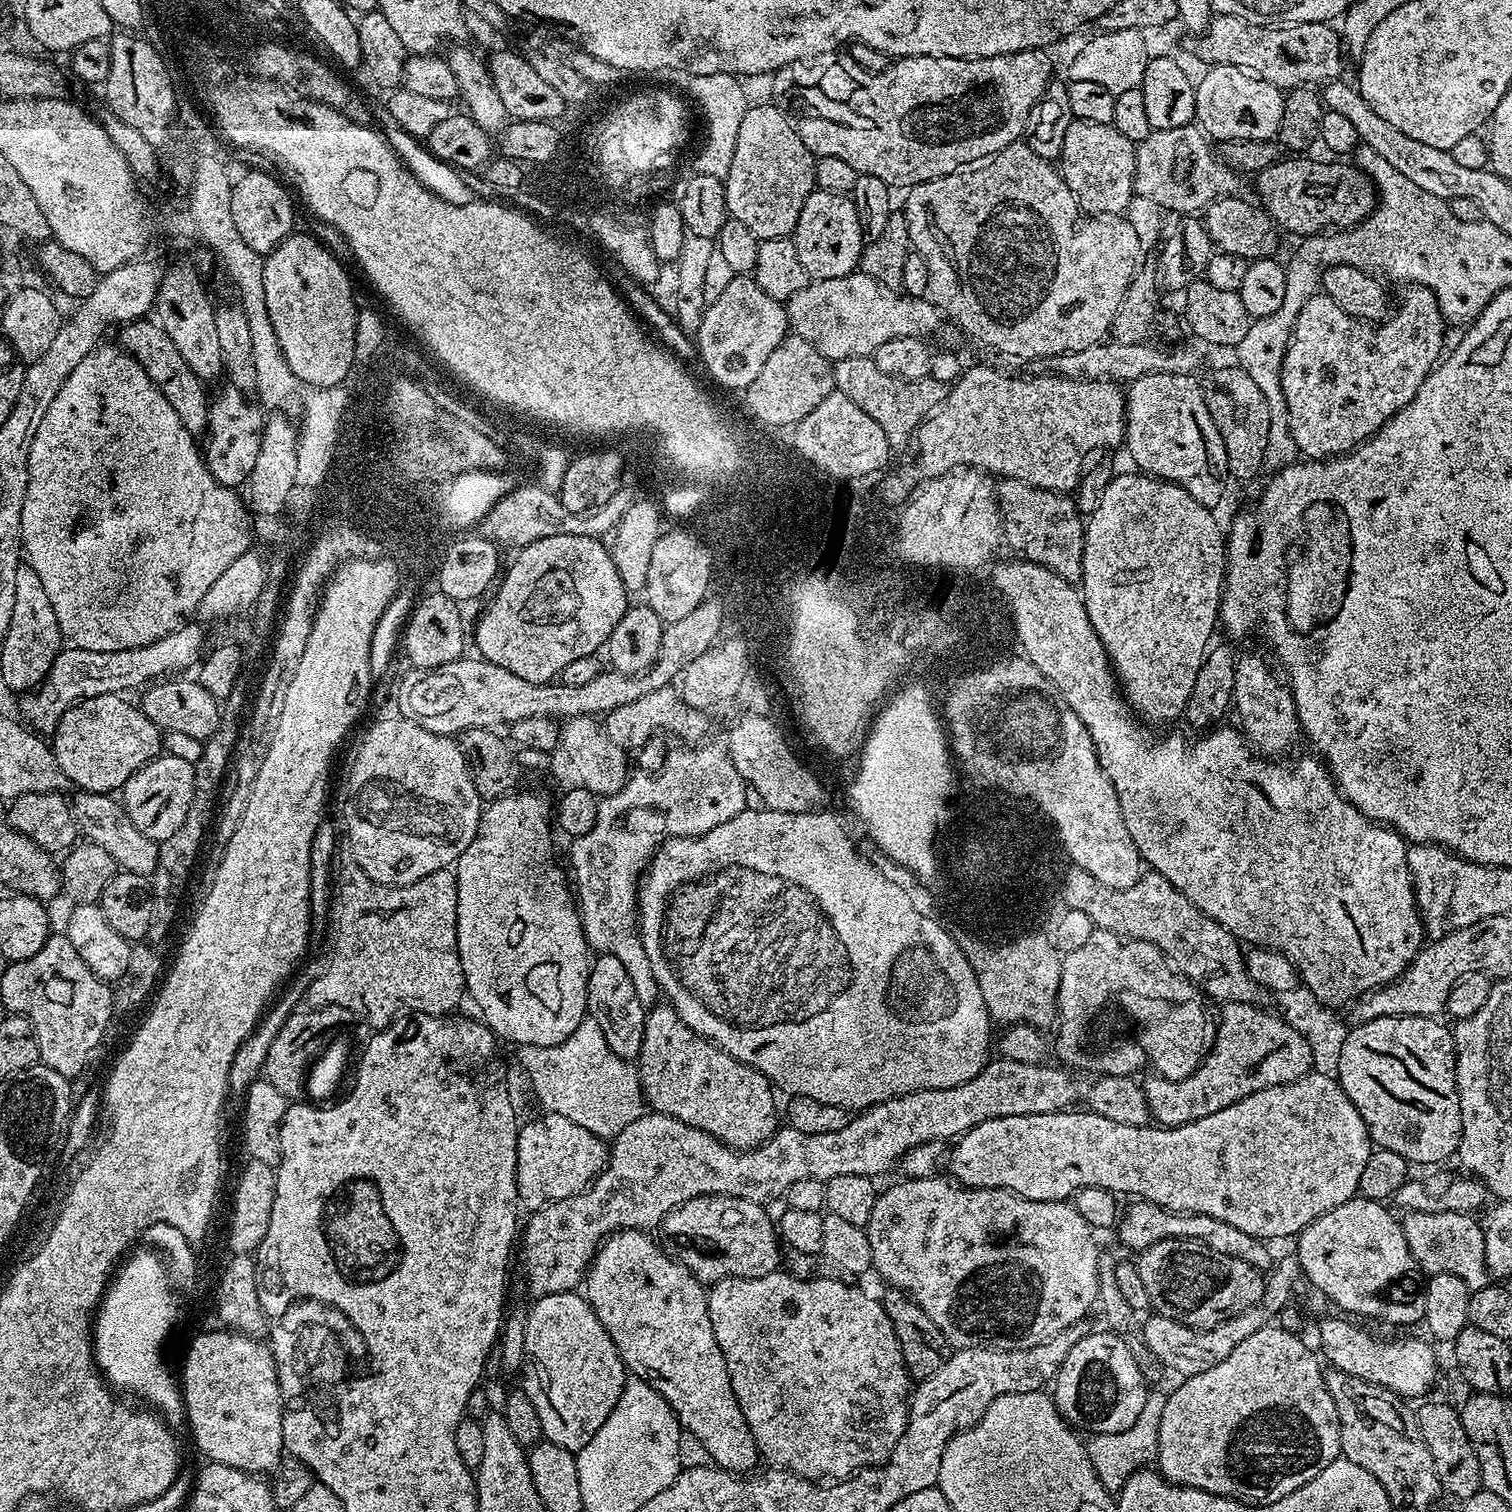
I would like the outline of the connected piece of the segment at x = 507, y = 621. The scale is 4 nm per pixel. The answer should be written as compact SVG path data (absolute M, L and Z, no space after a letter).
M559 534L550 538L542 538L541 540L530 542L515 553L516 561L508 568L508 573L499 581L500 589L496 592L496 597L488 604L488 609L480 616L480 621L476 624L476 648L483 659L488 660L494 666L502 666L506 670L510 670L510 674L518 674L518 678L526 678L526 682L531 684L546 684L555 681L561 670L566 666L570 666L570 662L574 662L578 658L593 656L607 645L610 634L614 630L614 626L618 626L618 622L622 618L622 614L630 606L630 594L622 586L622 578L618 574L618 570L612 561L612 553L609 545L603 539L594 537L580 537L578 534Z

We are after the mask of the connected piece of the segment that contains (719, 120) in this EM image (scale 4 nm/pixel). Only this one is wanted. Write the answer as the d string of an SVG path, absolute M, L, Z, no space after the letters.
M687 75L683 80L685 80L683 91L698 108L700 106L706 122L706 140L700 154L694 160L693 171L722 180L727 176L733 161L739 127L742 124L742 118L745 117L745 110L750 106L750 100L746 98L741 79L734 75Z

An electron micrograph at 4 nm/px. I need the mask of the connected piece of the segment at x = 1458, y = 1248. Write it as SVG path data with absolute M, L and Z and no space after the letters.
M1409 1211L1403 1217L1402 1223L1406 1242L1410 1246L1410 1254L1414 1254L1416 1266L1421 1273L1433 1276L1434 1274L1458 1274L1462 1282L1471 1292L1477 1292L1489 1287L1490 1273L1486 1266L1486 1250L1484 1249L1484 1229L1481 1221L1475 1220L1476 1216L1467 1212L1414 1212Z

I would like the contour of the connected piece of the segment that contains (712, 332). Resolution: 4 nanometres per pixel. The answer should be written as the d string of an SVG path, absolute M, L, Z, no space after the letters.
M736 274L726 290L705 307L694 341L700 347L700 360L705 370L722 387L743 390L758 378L766 358L774 354L789 332L785 305L770 298L751 275Z

